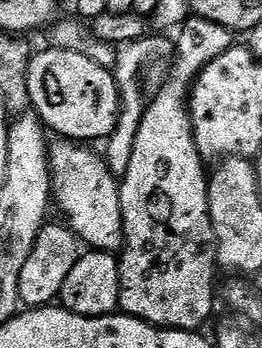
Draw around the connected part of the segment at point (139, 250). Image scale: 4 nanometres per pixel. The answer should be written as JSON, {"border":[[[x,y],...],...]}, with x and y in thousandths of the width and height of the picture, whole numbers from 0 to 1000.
{"border":[[[721,46],[679,78],[679,101],[664,109],[664,155],[672,170],[656,178],[656,224],[641,224],[611,247],[611,261],[595,273],[576,273],[573,290],[553,302],[542,356],[527,368],[527,391],[511,402],[511,440],[496,445],[496,483],[481,483],[481,500],[454,514],[458,583],[466,586],[466,644],[473,647],[473,716],[454,733],[458,759],[458,891],[492,902],[500,914],[538,914],[580,937],[615,937],[626,948],[725,948],[737,954],[775,951],[779,934],[794,925],[794,911],[809,902],[809,888],[824,879],[824,776],[832,756],[824,747],[824,670],[817,644],[802,632],[802,586],[794,583],[794,517],[798,491],[779,491],[782,457],[763,451],[748,405],[733,388],[733,333],[725,325],[721,282],[725,250],[744,236],[752,218],[847,149],[882,144],[893,129],[893,101],[885,89],[847,80],[847,69],[817,69],[817,57],[771,57],[744,46]]]}

